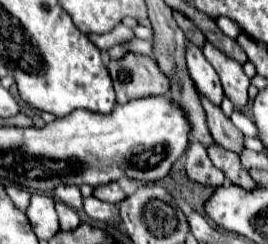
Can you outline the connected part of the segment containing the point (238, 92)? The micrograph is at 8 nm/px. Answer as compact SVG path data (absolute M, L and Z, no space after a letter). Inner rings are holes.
M205 43L203 53L209 59L209 63L215 65L215 71L221 77L225 95L229 95L231 101L235 103L235 111L241 111L247 105L247 89L251 85L251 79L245 75L243 65L227 57L225 53L221 53L211 43Z

